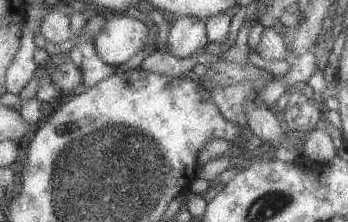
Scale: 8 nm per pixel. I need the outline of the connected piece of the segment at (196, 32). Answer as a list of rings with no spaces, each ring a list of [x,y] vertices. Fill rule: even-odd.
[[[177,17],[177,19],[171,19],[167,47],[161,53],[169,53],[179,59],[189,59],[189,57],[195,57],[197,53],[203,53],[203,47],[207,43],[209,39],[205,33],[205,19]]]

